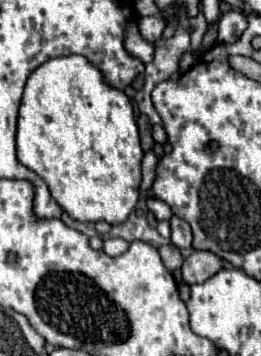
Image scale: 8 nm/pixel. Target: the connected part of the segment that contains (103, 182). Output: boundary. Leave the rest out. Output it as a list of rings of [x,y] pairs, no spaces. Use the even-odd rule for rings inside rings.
[[[70,54],[70,56],[58,56],[58,58],[52,58],[44,64],[40,64],[30,76],[28,76],[28,82],[26,82],[26,90],[24,90],[24,96],[22,96],[22,104],[20,104],[20,114],[18,114],[18,134],[16,134],[16,148],[18,148],[18,160],[30,168],[32,172],[36,172],[50,188],[50,194],[52,198],[64,208],[64,212],[74,218],[74,220],[80,220],[80,222],[98,222],[98,220],[106,220],[108,224],[122,224],[128,214],[134,210],[138,198],[140,198],[140,162],[142,162],[142,148],[140,148],[140,136],[138,136],[138,126],[136,126],[136,120],[134,120],[134,108],[132,108],[132,102],[128,100],[128,96],[106,84],[102,72],[90,62],[86,60],[84,56],[78,56],[78,54]]]

